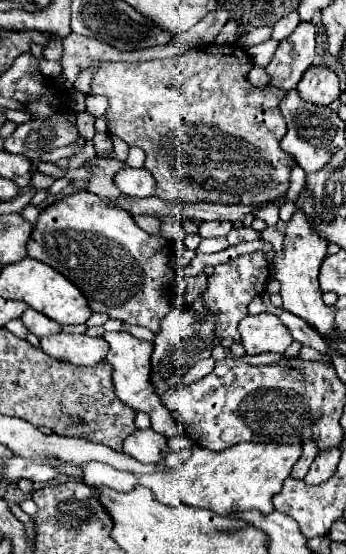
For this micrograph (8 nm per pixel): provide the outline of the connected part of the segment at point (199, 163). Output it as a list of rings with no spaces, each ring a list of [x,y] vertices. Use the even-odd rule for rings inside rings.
[[[208,46],[208,48],[192,48],[186,50],[174,58],[162,58],[162,60],[148,60],[148,62],[98,62],[96,64],[100,70],[96,72],[92,80],[92,90],[90,94],[100,94],[108,98],[108,110],[104,112],[108,132],[116,134],[122,138],[128,146],[140,146],[146,152],[146,162],[144,168],[154,176],[156,180],[156,192],[164,202],[170,202],[176,206],[176,210],[186,208],[188,204],[200,204],[200,202],[210,202],[210,204],[262,204],[270,202],[274,198],[280,198],[288,192],[290,186],[290,170],[294,160],[280,148],[280,140],[286,134],[286,122],[280,114],[280,102],[286,96],[286,92],[280,92],[280,88],[256,88],[248,82],[248,72],[252,68],[250,56],[240,50],[240,46]]]

